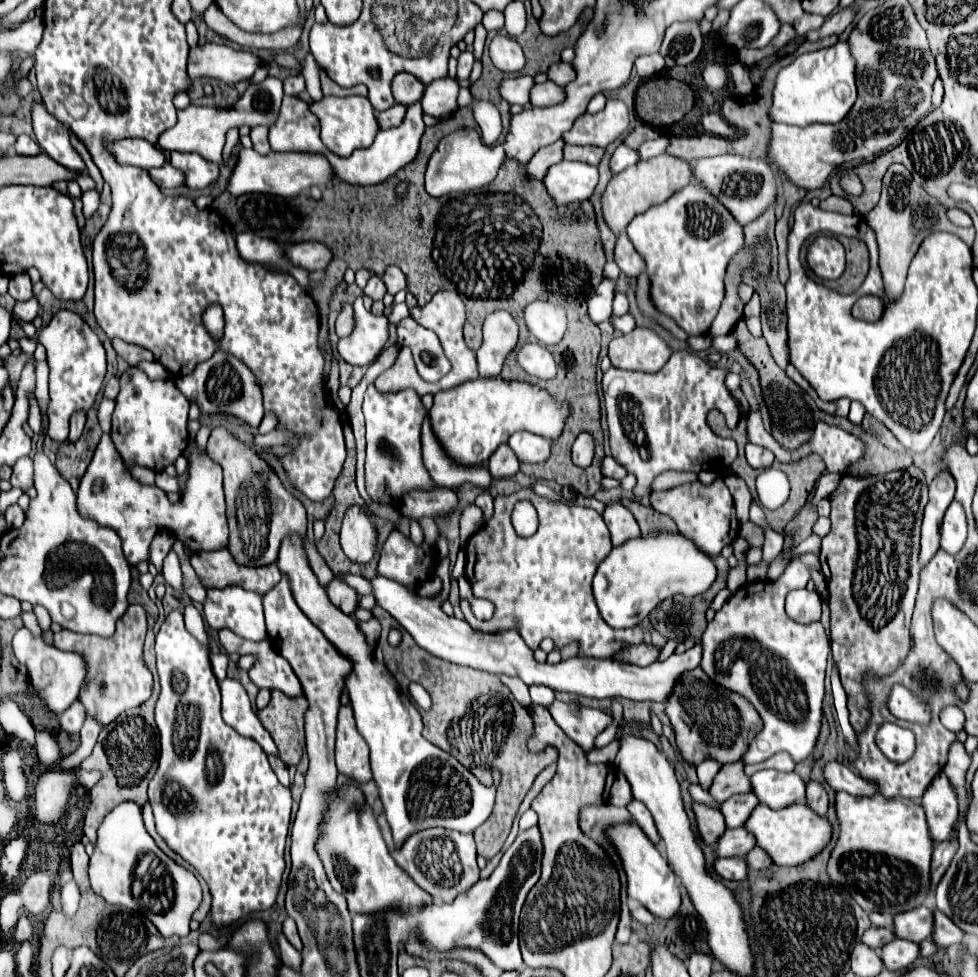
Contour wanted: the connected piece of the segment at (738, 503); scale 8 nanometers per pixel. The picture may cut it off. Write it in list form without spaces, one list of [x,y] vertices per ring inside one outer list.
[[[727,476],[725,478],[725,484],[727,484],[727,488],[731,490],[731,494],[733,494],[733,500],[735,500],[735,508],[737,508],[737,518],[739,518],[739,522],[743,523],[749,520],[749,508],[753,501],[751,492],[747,486],[745,486],[745,482],[739,478],[739,476]]]

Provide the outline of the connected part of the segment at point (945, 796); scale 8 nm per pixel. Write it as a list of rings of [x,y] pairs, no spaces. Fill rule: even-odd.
[[[943,772],[935,776],[923,796],[923,808],[929,822],[929,834],[935,842],[951,838],[951,828],[957,820],[957,796]]]

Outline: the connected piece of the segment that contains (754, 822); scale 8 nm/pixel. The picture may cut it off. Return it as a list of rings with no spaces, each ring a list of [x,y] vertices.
[[[759,804],[753,810],[751,818],[745,822],[745,828],[751,834],[755,834],[757,846],[767,850],[773,862],[779,866],[799,866],[811,860],[811,856],[823,852],[823,848],[831,842],[831,834],[833,834],[831,822],[811,812],[807,804],[791,804],[781,810],[773,810],[773,808],[767,808],[765,804]]]

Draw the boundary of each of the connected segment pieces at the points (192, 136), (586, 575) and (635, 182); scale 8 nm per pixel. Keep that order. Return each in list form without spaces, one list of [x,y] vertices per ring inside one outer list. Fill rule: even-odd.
[[[265,78],[259,84],[249,84],[243,96],[231,106],[231,108],[207,108],[207,106],[187,106],[183,110],[177,110],[177,124],[163,132],[159,136],[157,146],[161,150],[181,150],[181,152],[197,152],[205,160],[221,164],[221,150],[225,146],[227,132],[231,128],[241,128],[241,126],[271,126],[275,124],[281,108],[281,98],[283,98],[283,84],[279,78]]]
[[[523,488],[519,492],[513,492],[509,496],[497,496],[495,498],[495,514],[493,518],[477,530],[467,544],[467,580],[471,584],[473,596],[477,598],[487,598],[495,604],[495,614],[489,622],[481,622],[471,614],[469,602],[461,600],[461,612],[465,614],[465,620],[483,632],[497,632],[497,630],[517,630],[527,646],[531,650],[539,648],[539,642],[543,638],[551,638],[555,642],[555,648],[569,646],[573,642],[579,644],[579,656],[595,656],[595,658],[613,658],[627,646],[637,646],[643,644],[643,628],[627,628],[627,630],[613,630],[611,626],[605,624],[605,620],[599,616],[593,594],[591,594],[591,578],[601,564],[601,560],[611,552],[611,538],[609,530],[593,508],[583,508],[577,504],[551,504],[549,500],[537,496],[529,488]],[[529,500],[537,514],[539,514],[539,530],[529,536],[521,538],[515,534],[511,526],[511,512],[517,502]]]
[[[661,154],[649,160],[641,160],[639,164],[615,174],[603,194],[603,214],[609,228],[615,234],[621,234],[627,224],[647,208],[669,200],[675,192],[683,190],[691,182],[691,162],[679,160],[671,154]]]

